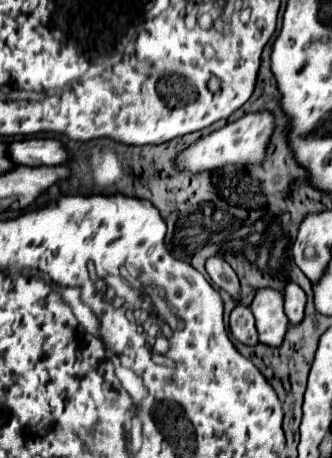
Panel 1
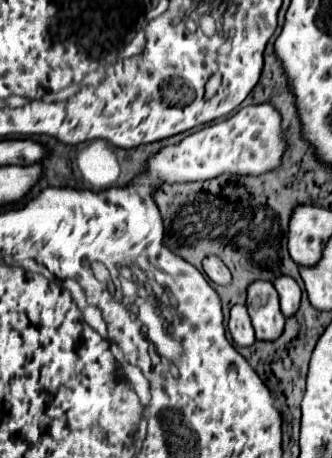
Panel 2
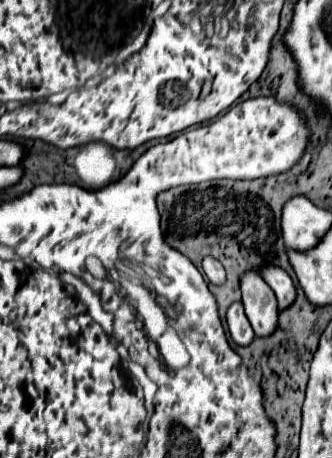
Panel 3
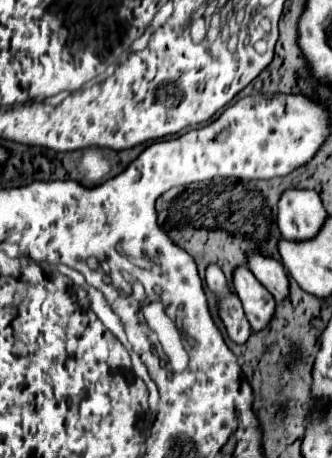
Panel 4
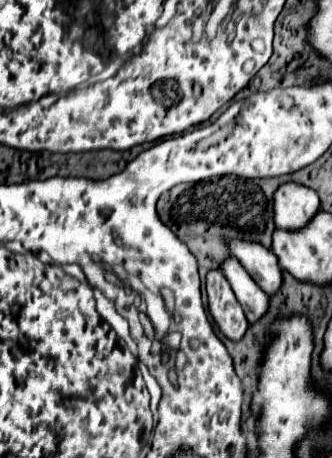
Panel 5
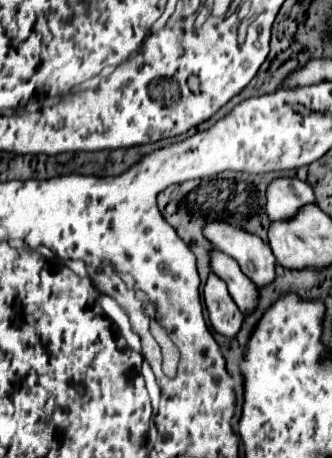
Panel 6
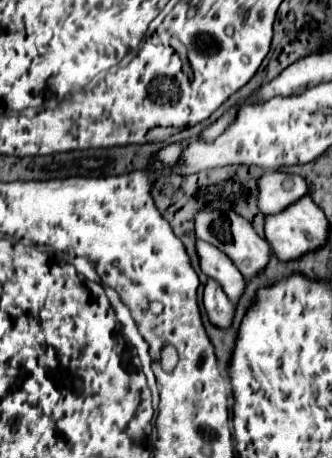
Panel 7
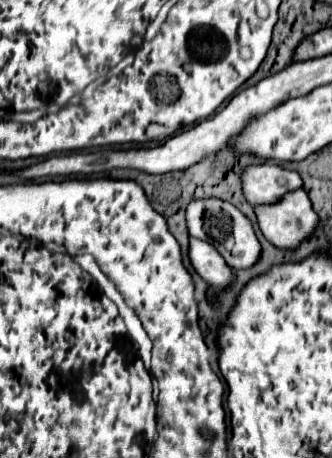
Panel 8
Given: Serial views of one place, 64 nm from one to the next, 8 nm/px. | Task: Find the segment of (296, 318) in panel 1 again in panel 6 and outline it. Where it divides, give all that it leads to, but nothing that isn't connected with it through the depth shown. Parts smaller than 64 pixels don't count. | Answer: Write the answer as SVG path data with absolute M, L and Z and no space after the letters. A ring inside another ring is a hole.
M208 222L204 234L220 252L236 258L242 272L258 288L264 288L274 282L276 258L262 238L226 222Z

